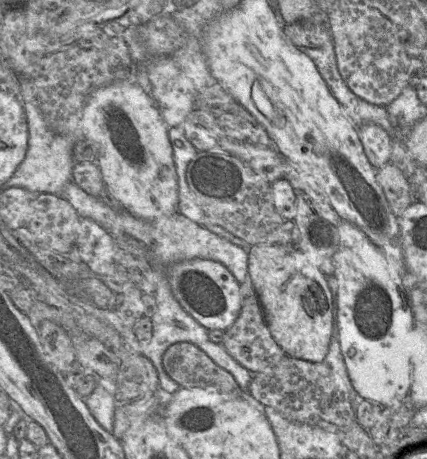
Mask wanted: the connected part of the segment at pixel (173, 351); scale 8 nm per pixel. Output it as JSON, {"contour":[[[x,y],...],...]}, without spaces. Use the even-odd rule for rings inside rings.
{"contour":[[[191,342],[170,345],[163,355],[163,367],[180,388],[203,388],[242,396],[234,377]]]}

